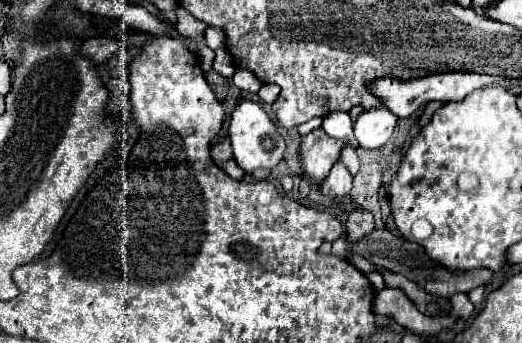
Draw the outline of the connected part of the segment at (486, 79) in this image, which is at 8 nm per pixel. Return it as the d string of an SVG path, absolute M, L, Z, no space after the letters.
M435 73L435 75L419 77L419 79L413 79L413 81L397 81L397 79L389 79L389 77L377 79L375 83L371 83L371 91L377 97L381 97L381 101L385 101L385 105L391 113L395 113L397 117L409 117L423 103L429 103L429 101L439 101L439 103L463 101L475 89L489 87L497 81L499 81L499 77L479 75L479 73Z

